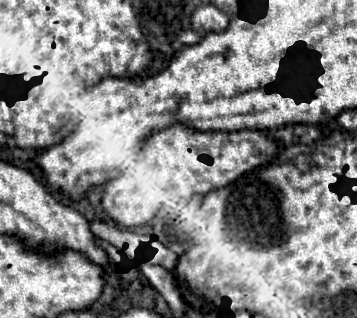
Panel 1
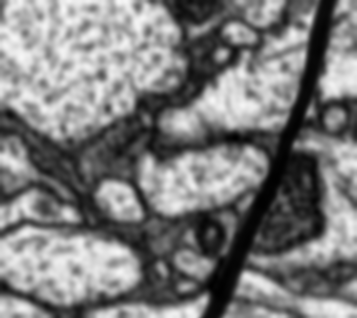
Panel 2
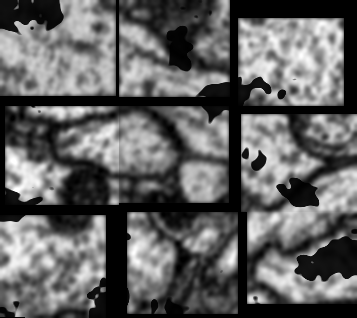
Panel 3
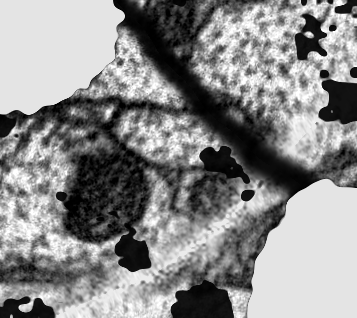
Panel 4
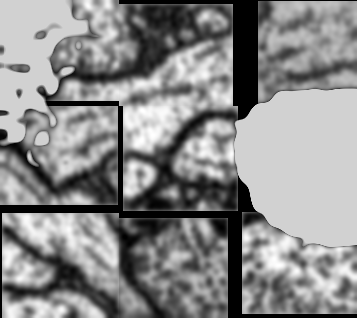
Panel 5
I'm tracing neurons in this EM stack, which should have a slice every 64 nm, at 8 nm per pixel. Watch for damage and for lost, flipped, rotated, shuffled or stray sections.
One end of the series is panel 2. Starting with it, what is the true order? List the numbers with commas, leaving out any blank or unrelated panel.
2, 4, 1, 3, 5

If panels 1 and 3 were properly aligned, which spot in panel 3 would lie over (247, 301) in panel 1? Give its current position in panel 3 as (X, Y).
(77, 295)

